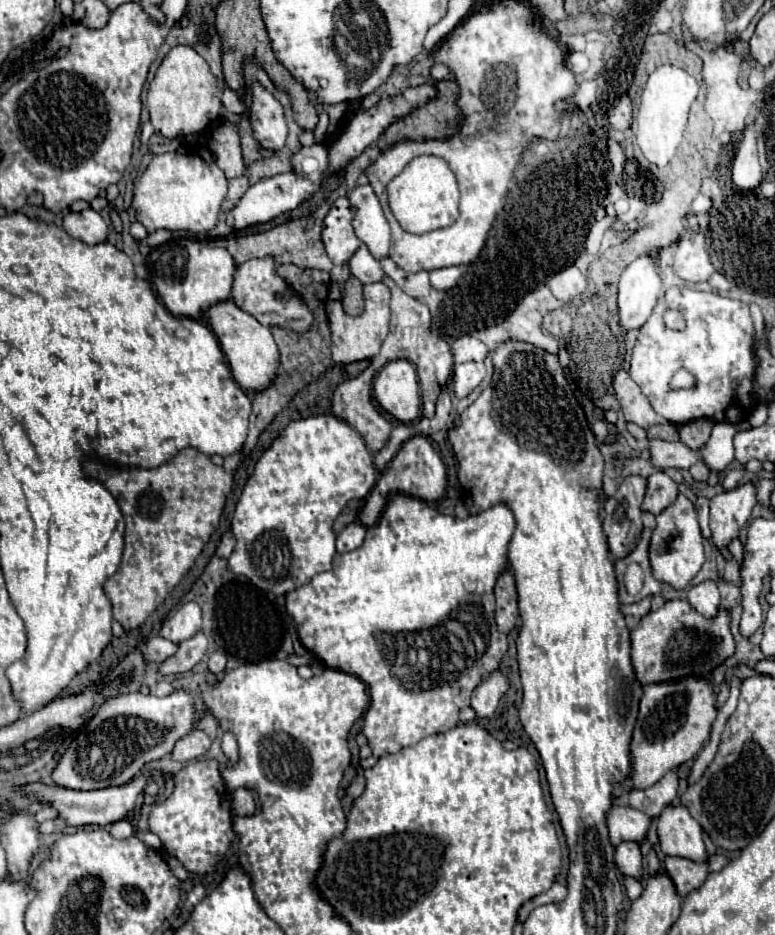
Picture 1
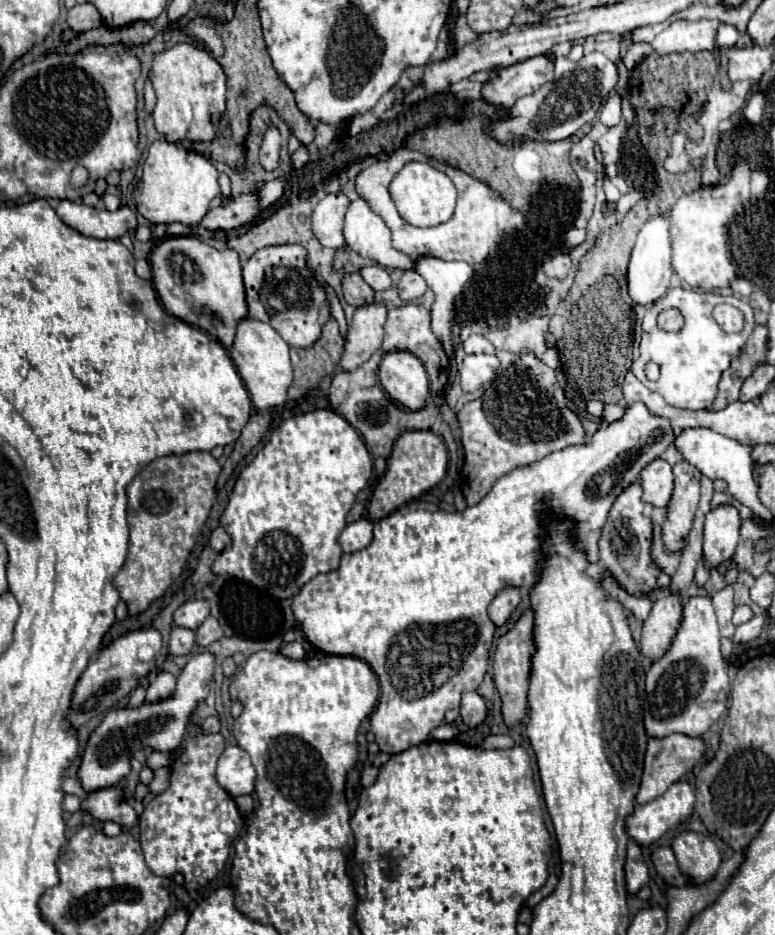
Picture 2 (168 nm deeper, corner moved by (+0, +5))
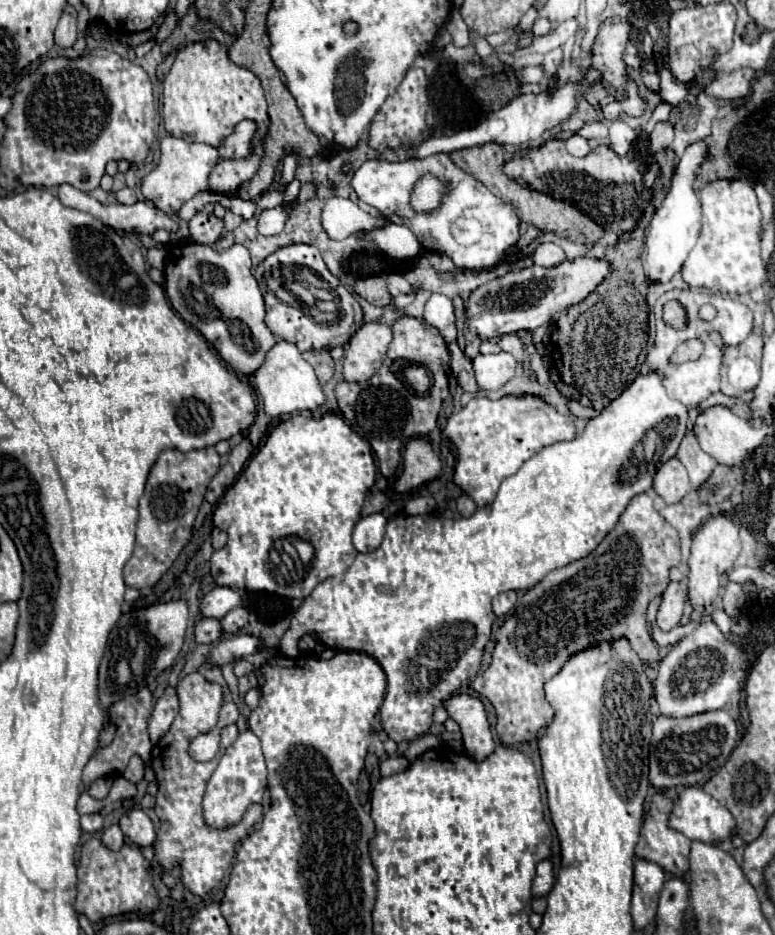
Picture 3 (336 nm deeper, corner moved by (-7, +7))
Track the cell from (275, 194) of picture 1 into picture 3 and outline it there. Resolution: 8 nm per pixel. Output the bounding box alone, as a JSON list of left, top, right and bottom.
[189,211,223,245]

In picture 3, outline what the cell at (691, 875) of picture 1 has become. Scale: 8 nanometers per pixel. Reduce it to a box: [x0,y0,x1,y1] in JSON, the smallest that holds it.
[635,793,691,877]

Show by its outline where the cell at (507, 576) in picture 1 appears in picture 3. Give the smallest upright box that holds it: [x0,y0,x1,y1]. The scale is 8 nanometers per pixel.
[493,591,517,617]

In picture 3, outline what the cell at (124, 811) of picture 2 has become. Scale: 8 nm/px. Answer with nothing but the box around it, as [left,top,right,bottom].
[119,809,155,847]

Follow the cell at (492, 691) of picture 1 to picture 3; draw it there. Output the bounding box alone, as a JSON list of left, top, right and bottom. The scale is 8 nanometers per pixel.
[447,693,495,761]

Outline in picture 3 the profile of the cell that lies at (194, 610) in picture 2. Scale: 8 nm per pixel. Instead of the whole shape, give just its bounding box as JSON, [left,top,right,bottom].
[201,587,241,619]

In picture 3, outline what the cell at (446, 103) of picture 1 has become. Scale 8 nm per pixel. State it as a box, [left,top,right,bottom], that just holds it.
[449,143,603,243]

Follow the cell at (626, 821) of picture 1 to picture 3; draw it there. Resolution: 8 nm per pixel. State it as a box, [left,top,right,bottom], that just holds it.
[669,787,735,843]

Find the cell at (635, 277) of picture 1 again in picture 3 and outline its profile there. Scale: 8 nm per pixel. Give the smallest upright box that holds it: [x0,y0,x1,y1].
[645,141,707,283]

